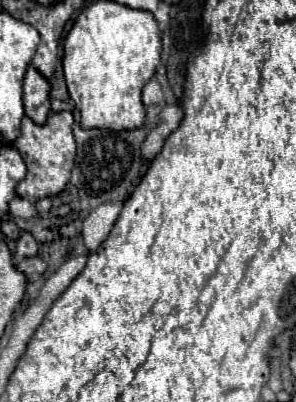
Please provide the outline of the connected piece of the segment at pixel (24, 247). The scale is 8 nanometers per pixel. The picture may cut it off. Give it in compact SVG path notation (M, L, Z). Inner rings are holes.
M24 232L24 234L20 236L20 240L18 240L16 252L18 252L20 256L36 256L36 254L38 254L38 244L36 244L34 236L28 234L28 232Z

